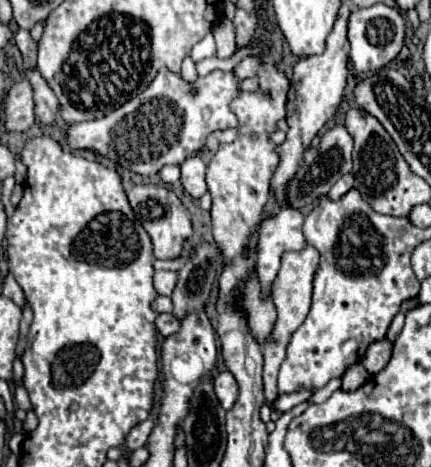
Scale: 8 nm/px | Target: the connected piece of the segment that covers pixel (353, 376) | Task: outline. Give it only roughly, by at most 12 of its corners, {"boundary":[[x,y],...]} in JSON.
{"boundary":[[358,363],[342,375],[342,389],[356,391],[370,379]]}

